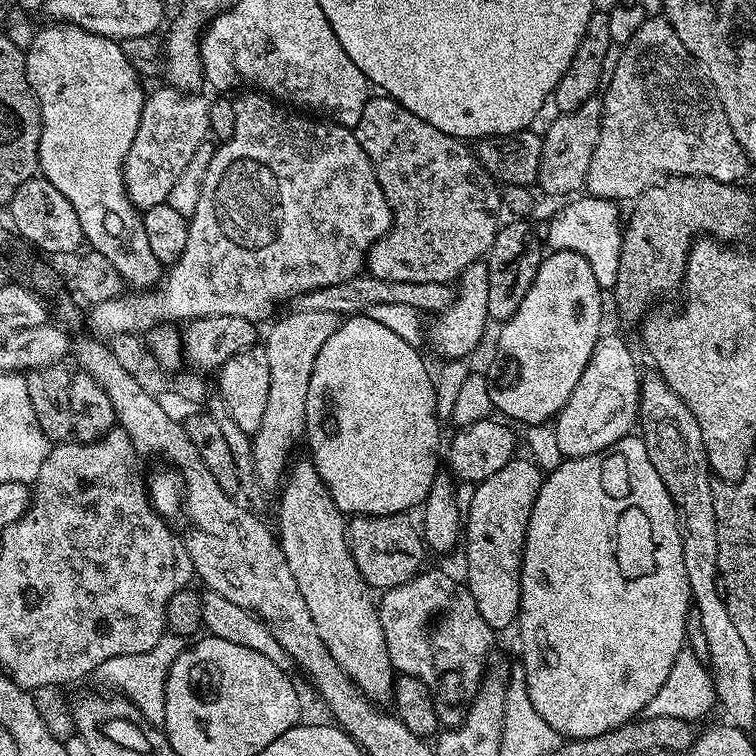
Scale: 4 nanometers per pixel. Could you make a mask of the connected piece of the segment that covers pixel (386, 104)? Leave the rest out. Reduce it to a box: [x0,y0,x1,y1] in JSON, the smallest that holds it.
[354,94,502,285]

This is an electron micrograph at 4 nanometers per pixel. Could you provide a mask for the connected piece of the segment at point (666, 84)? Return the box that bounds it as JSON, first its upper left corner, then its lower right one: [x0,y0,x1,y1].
[584,15,750,202]

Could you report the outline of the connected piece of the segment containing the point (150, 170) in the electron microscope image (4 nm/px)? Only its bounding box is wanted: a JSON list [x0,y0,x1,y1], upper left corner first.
[124,86,209,210]

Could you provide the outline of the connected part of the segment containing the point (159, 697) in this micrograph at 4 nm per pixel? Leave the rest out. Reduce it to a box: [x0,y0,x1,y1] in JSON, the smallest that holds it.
[95,634,186,726]

